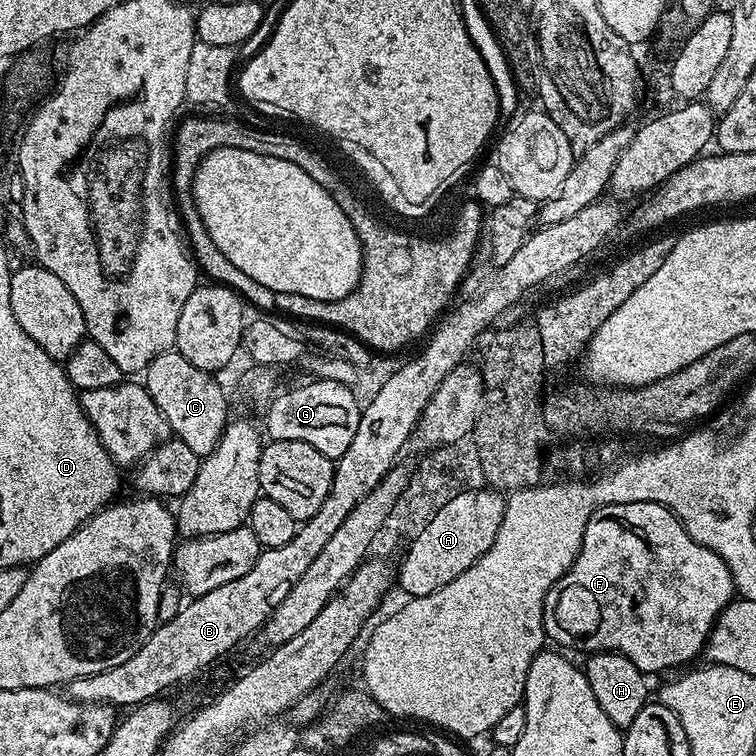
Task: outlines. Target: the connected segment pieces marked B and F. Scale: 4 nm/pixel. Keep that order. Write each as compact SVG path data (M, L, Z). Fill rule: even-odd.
M598 199L586 206L586 210L578 210L578 214L562 222L537 227L520 247L518 254L514 254L506 266L491 273L479 293L464 298L468 300L460 305L457 303L451 311L440 317L423 345L425 348L413 360L394 369L381 382L372 401L363 405L354 438L346 452L335 461L332 489L330 494L326 494L326 502L322 502L315 514L297 527L294 538L290 538L286 546L263 549L258 562L254 562L254 566L250 566L249 572L242 574L242 578L234 578L234 582L226 582L226 586L218 586L218 590L210 590L210 594L189 599L174 618L163 621L152 631L134 658L126 658L122 666L110 666L110 670L70 681L66 686L67 695L73 700L95 704L144 704L147 700L163 697L167 688L198 675L219 656L238 647L247 636L248 639L255 637L278 602L282 602L286 594L294 590L298 578L306 574L310 562L322 554L326 542L337 532L350 510L362 502L366 494L370 494L394 468L396 455L403 450L404 443L414 436L420 417L435 391L455 367L465 363L467 356L464 355L471 350L472 343L531 288L574 267L579 260L598 251L611 238L612 231L620 224L620 208L615 204L615 199L608 199Z
M658 502L607 504L596 508L594 514L590 514L590 522L586 522L586 534L582 538L580 552L574 558L570 570L566 570L566 574L562 574L562 578L558 578L558 582L554 582L554 586L550 586L550 590L546 594L544 599L544 634L551 643L553 640L554 643L561 644L561 646L556 645L561 649L577 648L578 651L584 652L583 654L617 652L630 658L630 662L634 662L634 666L638 666L638 670L642 670L645 674L664 672L667 668L678 667L679 664L689 663L688 665L691 665L693 663L691 660L696 655L699 657L703 653L704 644L708 641L708 635L718 618L718 614L726 605L732 603L735 592L736 583L732 581L732 575L726 562L722 562L722 558L718 554L714 554L714 550L694 542L694 538L690 538L690 534L686 534L680 519L666 506L662 506Z

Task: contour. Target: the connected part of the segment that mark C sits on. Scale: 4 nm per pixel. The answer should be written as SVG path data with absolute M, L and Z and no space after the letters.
M175 350L158 354L158 358L154 358L142 373L142 383L150 398L154 398L162 410L173 437L186 442L186 446L190 446L190 450L201 458L208 456L214 446L218 446L230 419L224 388L216 379L213 373L198 370L194 362L186 362L186 358Z

